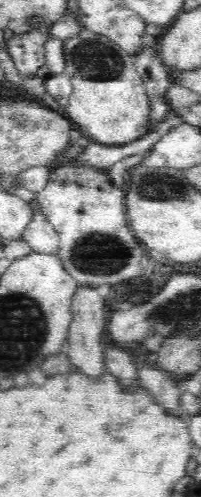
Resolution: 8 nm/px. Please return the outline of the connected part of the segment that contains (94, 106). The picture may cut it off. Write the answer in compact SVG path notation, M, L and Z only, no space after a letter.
M84 25L76 35L62 40L61 45L64 45L65 71L46 77L44 87L46 93L54 101L58 101L62 115L72 123L72 127L82 131L90 142L104 145L121 146L145 136L151 129L150 100L142 78L131 62L132 55L123 52L121 47L108 37L94 33Z

